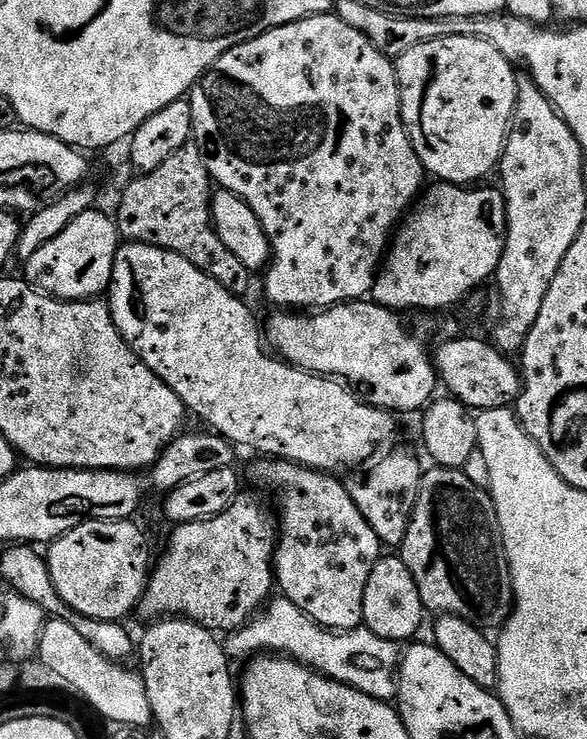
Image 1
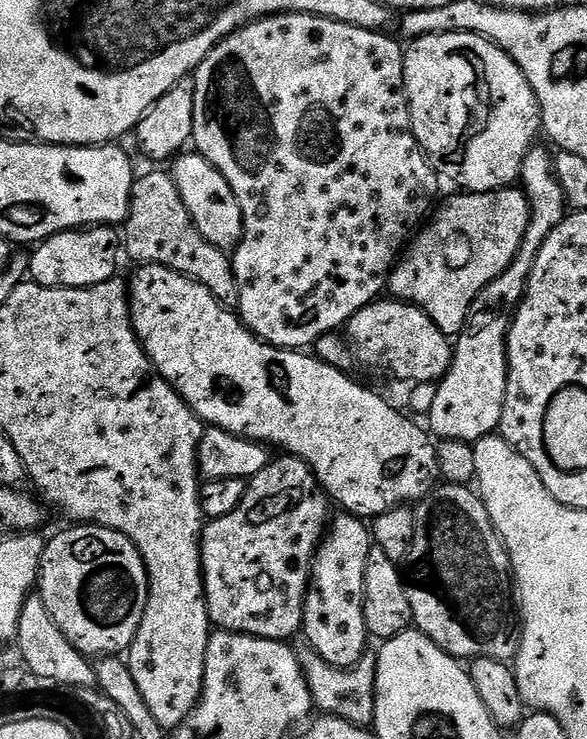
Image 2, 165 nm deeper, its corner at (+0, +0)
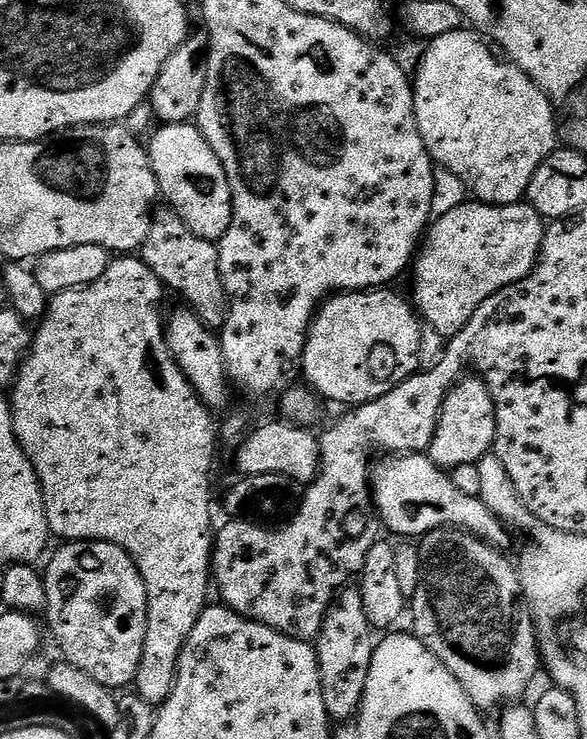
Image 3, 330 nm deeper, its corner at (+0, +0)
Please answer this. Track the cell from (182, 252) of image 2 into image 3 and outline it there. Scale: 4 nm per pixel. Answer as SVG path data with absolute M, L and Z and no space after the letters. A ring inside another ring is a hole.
M167 206L155 209L150 226L150 234L146 234L146 242L138 253L140 259L158 274L165 289L169 293L177 292L183 303L195 312L196 317L213 330L224 327L228 321L228 295L224 292L224 283L220 273L220 250L211 240L198 238L182 218Z

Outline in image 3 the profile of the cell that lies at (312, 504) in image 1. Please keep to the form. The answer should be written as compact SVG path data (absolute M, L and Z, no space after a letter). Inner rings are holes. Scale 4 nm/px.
M359 587L345 588L337 596L336 603L328 608L322 630L314 641L322 682L322 702L326 702L326 710L333 721L346 722L359 713L366 690L366 674L370 674L374 647L372 635L374 629L366 618Z

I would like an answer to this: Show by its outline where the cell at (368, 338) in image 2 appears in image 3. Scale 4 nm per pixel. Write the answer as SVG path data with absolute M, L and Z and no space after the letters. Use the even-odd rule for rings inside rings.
M385 286L362 292L342 292L324 301L308 329L302 361L307 387L317 397L325 396L336 404L348 404L344 406L365 404L374 398L382 398L382 394L390 394L394 386L416 375L422 321L415 307L392 290Z

